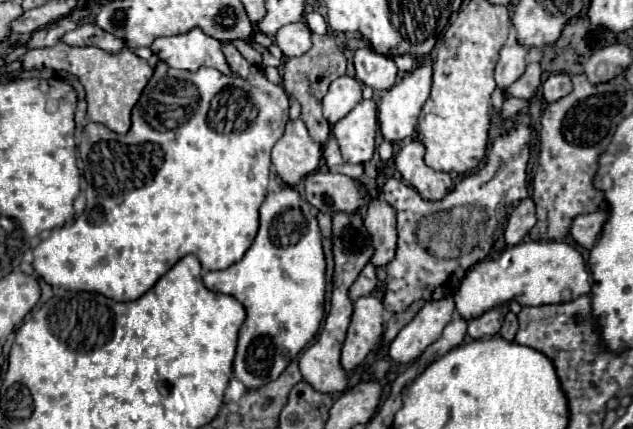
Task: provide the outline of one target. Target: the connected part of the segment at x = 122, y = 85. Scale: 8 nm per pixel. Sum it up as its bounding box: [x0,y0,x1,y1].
[24,41,152,133]

